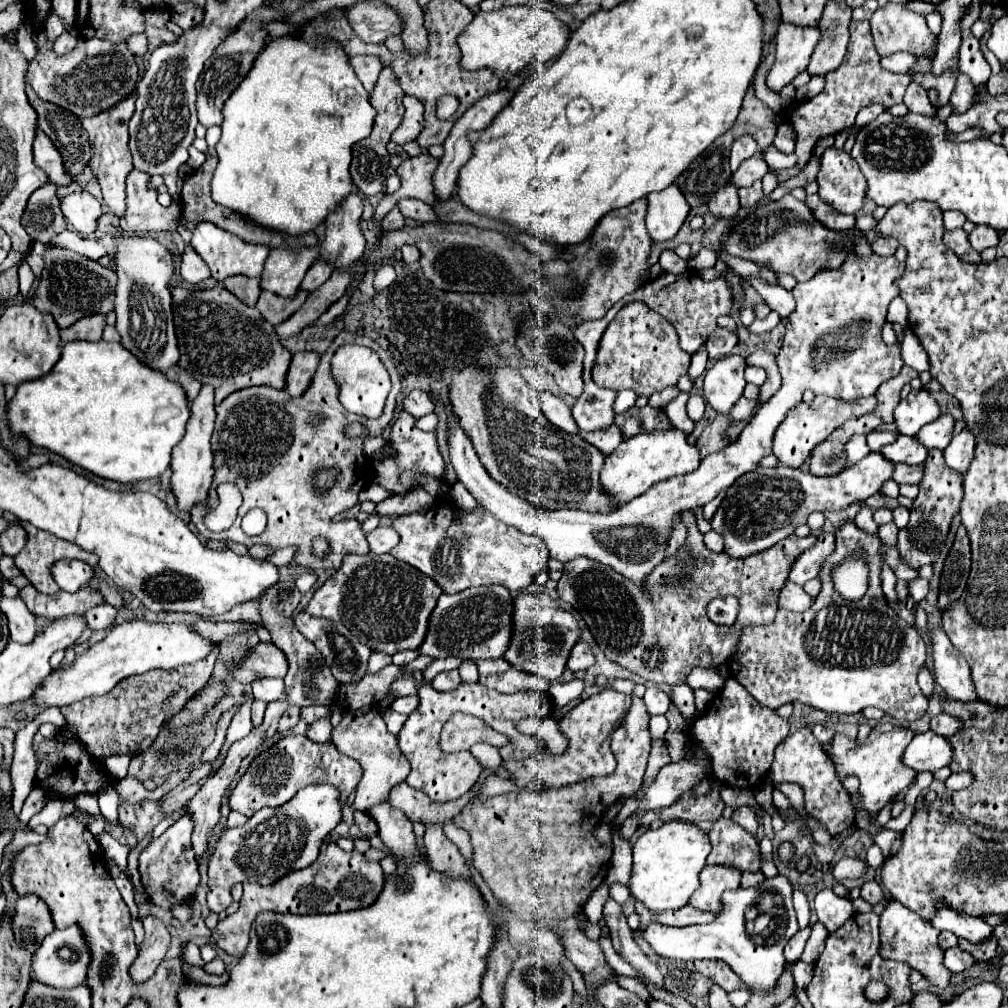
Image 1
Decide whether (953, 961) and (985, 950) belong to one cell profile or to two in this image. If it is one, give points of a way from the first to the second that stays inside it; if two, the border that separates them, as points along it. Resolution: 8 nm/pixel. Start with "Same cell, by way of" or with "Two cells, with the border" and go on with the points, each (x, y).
Two cells, with the border (958, 945), (960, 946), (960, 948), (962, 948), (962, 950), (967, 950), (968, 952), (970, 952), (970, 954), (972, 954), (972, 956), (977, 961)

